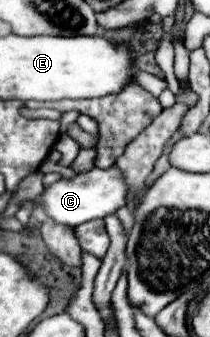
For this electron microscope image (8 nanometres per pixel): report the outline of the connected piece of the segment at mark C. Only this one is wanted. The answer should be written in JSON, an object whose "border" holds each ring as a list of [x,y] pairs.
{"border":[[[112,165],[110,169],[92,169],[86,173],[78,173],[74,179],[68,179],[68,181],[64,181],[64,179],[56,181],[54,185],[44,189],[38,205],[56,223],[82,225],[86,221],[112,215],[120,207],[124,207],[126,191],[128,191],[128,187],[126,187],[122,171],[116,165]]]}

